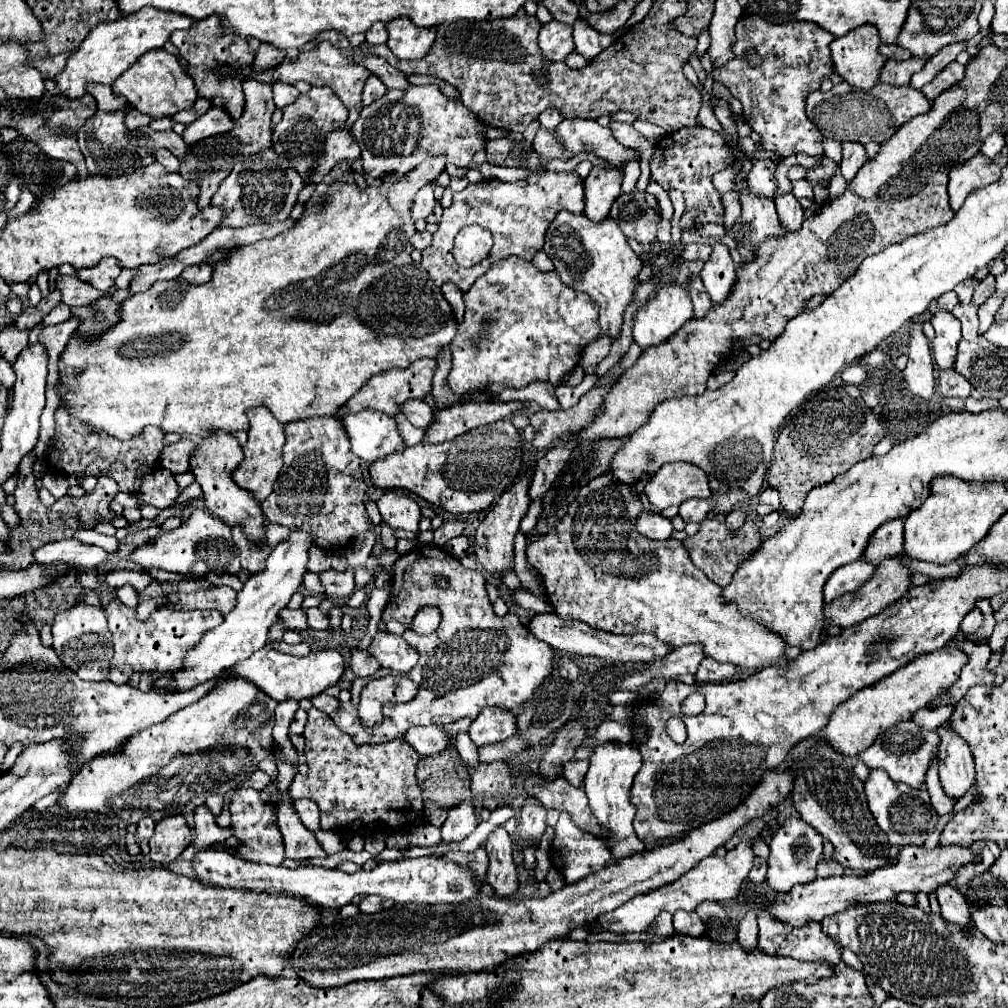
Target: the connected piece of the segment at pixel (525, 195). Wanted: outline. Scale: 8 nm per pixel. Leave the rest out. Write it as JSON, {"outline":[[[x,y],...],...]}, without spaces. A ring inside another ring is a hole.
{"outline":[[[544,171],[544,173],[534,173],[516,183],[502,183],[500,179],[470,183],[464,191],[454,193],[454,203],[448,209],[444,209],[432,245],[428,245],[422,251],[422,267],[432,277],[434,285],[440,287],[450,281],[458,285],[460,291],[466,291],[482,273],[488,271],[488,267],[494,261],[500,261],[508,255],[532,259],[532,255],[542,249],[546,227],[560,209],[568,209],[572,213],[584,211],[584,181],[576,171],[570,173]],[[472,223],[478,223],[492,233],[494,247],[484,261],[480,261],[470,269],[462,269],[452,257],[452,243],[454,243],[454,235],[462,227]]]}

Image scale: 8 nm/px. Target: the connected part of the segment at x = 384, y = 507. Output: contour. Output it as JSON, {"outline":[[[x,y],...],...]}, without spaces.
{"outline":[[[384,491],[378,499],[378,509],[382,519],[392,529],[406,529],[412,533],[418,533],[418,521],[420,521],[420,507],[418,503],[404,491]]]}

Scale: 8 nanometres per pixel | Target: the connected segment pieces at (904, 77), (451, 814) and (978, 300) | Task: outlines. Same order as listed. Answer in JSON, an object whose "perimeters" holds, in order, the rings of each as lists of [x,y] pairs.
{"perimeters":[[[[906,59],[906,61],[888,61],[884,65],[884,69],[880,71],[880,81],[882,83],[890,83],[890,85],[908,85],[910,75],[920,71],[924,67],[926,61],[914,61],[914,59]]],[[[464,801],[448,811],[448,819],[442,825],[442,841],[464,841],[478,825],[474,815],[474,801]]],[[[989,273],[987,278],[977,285],[972,297],[972,303],[980,306],[994,293],[994,284],[992,284],[992,275]]]]}

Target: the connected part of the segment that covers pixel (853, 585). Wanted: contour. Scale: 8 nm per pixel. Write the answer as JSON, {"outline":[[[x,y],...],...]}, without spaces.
{"outline":[[[866,559],[854,561],[850,565],[842,565],[842,569],[838,569],[838,573],[832,573],[830,581],[826,581],[824,601],[830,603],[832,599],[844,593],[852,593],[854,589],[862,587],[874,575],[874,569],[876,567],[870,565]]]}

